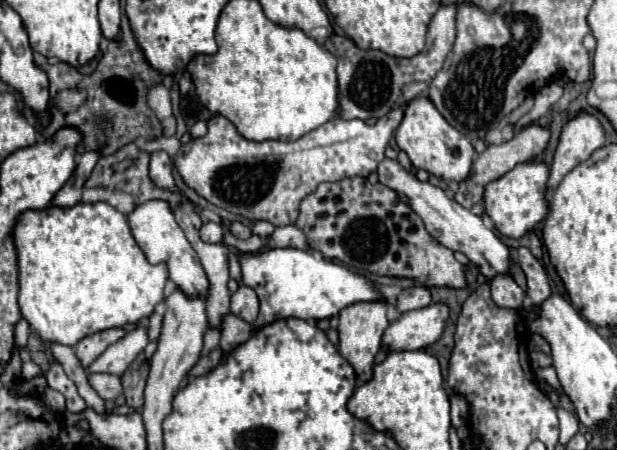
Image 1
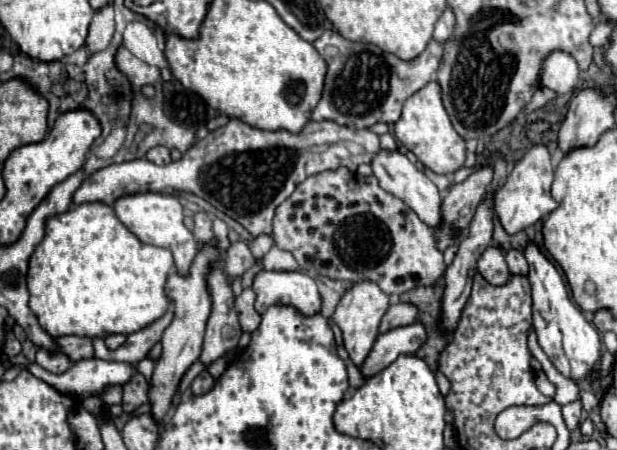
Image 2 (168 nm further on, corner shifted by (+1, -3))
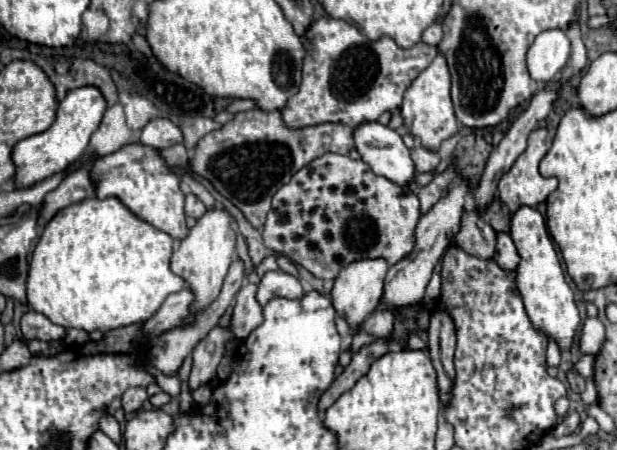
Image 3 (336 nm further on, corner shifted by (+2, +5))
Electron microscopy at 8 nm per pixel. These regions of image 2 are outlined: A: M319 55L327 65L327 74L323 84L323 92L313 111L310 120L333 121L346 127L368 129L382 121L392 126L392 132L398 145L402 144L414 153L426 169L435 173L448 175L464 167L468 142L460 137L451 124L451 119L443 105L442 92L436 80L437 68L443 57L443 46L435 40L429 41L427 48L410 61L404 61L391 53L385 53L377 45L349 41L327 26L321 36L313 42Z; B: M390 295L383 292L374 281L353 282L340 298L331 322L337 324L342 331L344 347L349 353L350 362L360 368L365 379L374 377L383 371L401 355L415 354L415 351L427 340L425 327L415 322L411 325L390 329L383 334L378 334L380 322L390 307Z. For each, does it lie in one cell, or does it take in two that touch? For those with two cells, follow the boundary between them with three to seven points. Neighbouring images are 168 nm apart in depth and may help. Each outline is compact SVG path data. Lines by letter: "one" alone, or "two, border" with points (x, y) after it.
A: two, border (435, 78), (429, 80), (403, 103), (400, 115), (391, 125)
B: two, border (378, 334), (365, 359), (359, 365), (360, 367)

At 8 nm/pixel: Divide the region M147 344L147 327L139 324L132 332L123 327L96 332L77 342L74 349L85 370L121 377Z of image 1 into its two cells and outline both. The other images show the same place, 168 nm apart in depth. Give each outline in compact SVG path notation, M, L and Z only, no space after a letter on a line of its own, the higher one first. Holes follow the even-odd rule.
M139 324L134 331L127 332L126 336L116 344L108 346L105 352L89 366L88 371L121 377L134 358L144 351L147 344L149 344L147 327Z
M123 327L109 328L109 330L102 330L86 336L86 338L77 342L74 349L80 365L85 368L85 370L88 370L89 366L96 361L96 358L105 352L108 346L116 344L116 342L124 338L126 334L127 331L124 330Z

